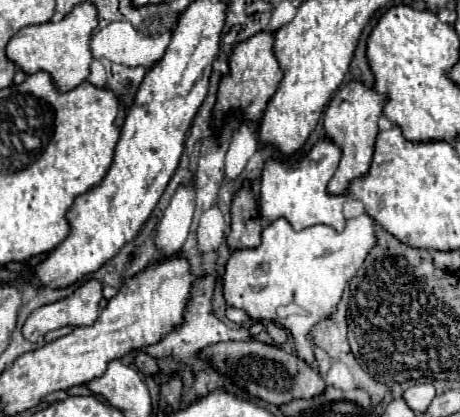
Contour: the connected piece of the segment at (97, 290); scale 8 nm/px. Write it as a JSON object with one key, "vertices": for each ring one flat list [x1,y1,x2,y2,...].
{"vertices":[[89,279,79,285,69,297,35,309,23,325,25,339,37,343,45,337,45,333,63,325,93,325,99,315,99,301,103,297,101,289,103,285,97,279]]}

